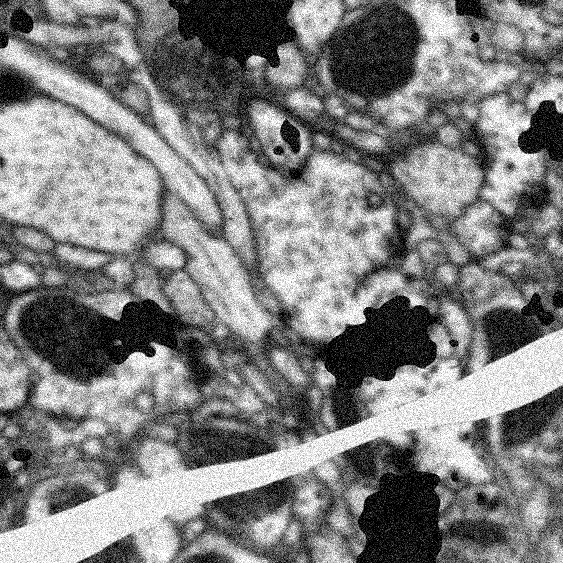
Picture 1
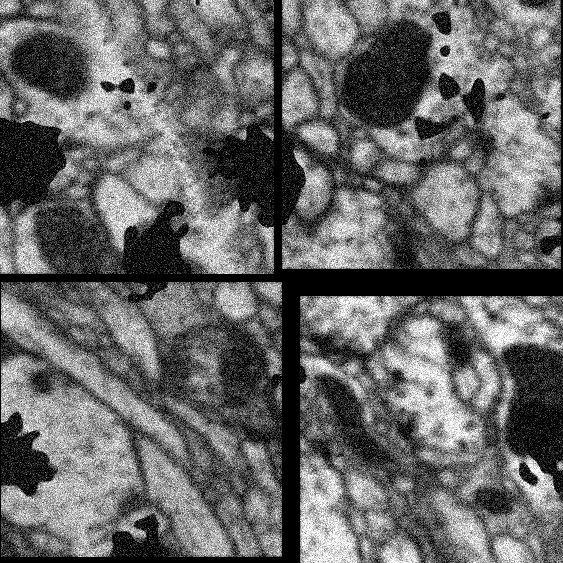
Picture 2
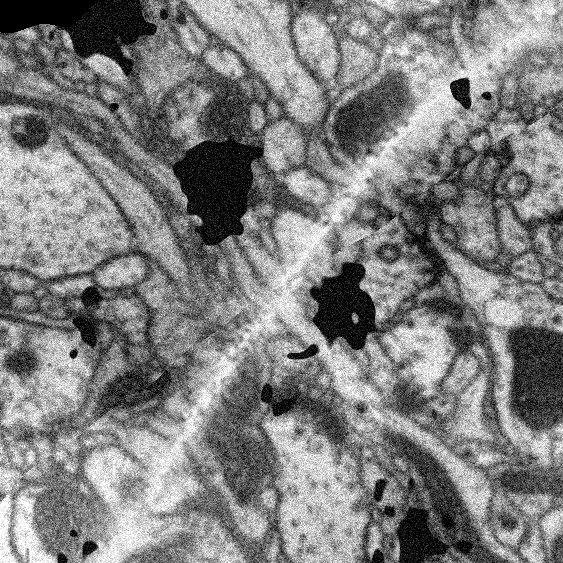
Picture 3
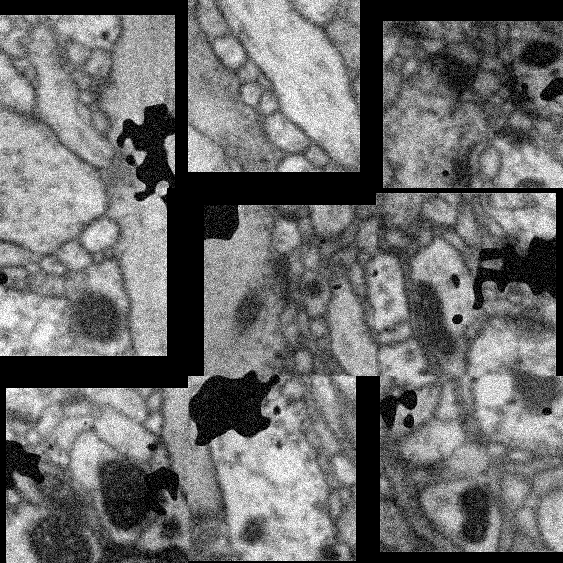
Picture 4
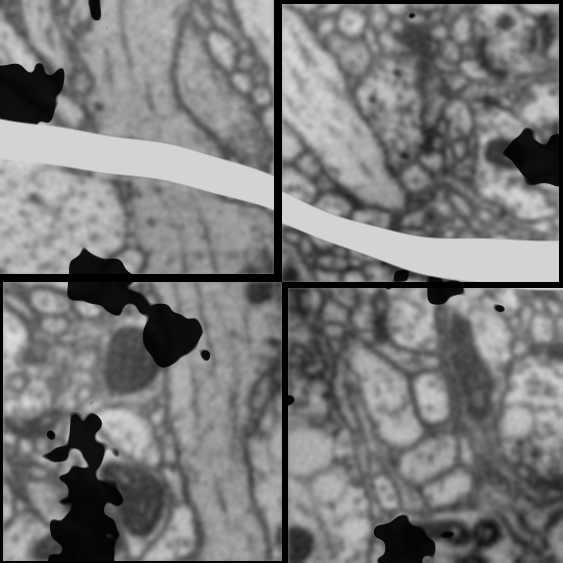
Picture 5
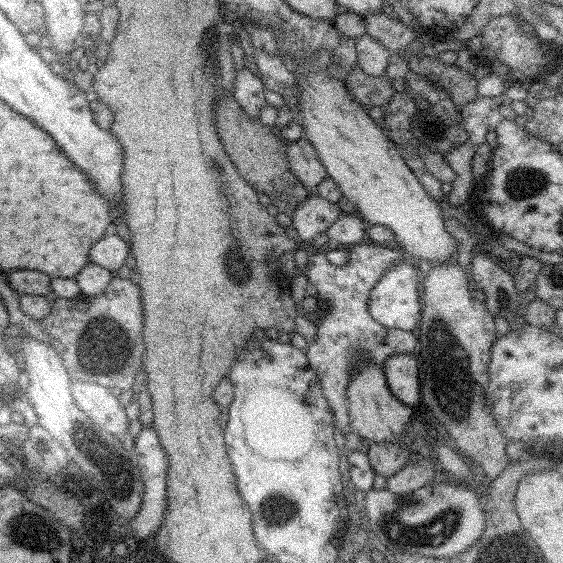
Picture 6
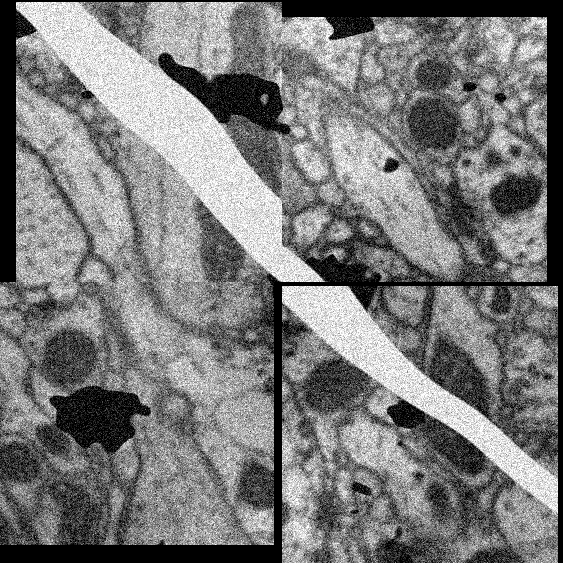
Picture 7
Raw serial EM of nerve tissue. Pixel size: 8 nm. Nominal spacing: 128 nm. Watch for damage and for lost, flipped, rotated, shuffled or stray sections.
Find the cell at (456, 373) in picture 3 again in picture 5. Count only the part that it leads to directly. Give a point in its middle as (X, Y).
(435, 456)

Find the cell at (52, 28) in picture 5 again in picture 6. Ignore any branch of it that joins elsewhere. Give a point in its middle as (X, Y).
(64, 16)

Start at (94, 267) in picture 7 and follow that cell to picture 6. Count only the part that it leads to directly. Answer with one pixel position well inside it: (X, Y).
(110, 253)

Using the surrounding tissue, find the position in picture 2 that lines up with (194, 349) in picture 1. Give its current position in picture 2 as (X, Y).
(178, 60)

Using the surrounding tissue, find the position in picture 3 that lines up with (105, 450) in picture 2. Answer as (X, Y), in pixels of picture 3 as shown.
(92, 202)

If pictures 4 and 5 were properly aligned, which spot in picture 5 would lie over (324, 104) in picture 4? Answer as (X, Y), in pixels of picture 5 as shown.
(319, 100)

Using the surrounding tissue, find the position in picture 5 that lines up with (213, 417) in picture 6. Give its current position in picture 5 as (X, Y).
(234, 428)

